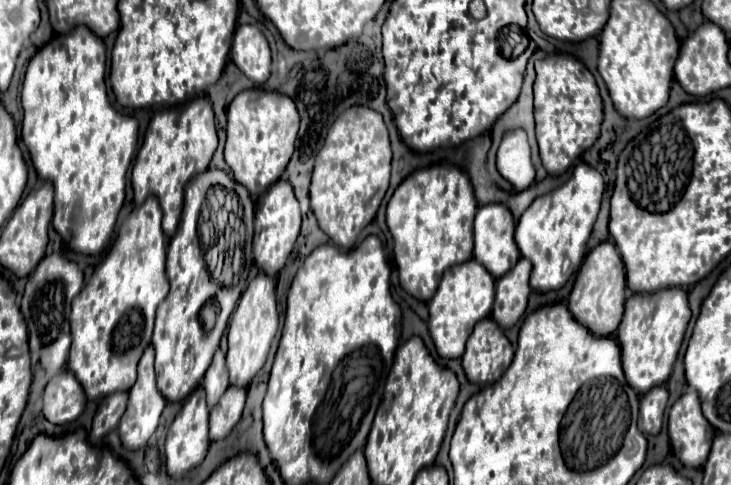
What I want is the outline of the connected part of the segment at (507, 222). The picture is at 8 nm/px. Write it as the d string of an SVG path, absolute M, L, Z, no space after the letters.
M486 204L474 220L474 260L498 280L516 266L520 250L514 242L516 222L504 204Z

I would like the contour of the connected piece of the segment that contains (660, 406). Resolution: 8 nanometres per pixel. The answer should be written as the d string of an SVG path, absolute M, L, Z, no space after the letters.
M656 386L642 398L642 402L640 402L640 432L658 434L662 430L666 404L668 404L666 386Z

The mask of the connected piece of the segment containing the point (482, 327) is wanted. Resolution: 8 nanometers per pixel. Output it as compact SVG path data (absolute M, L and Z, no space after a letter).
M484 318L476 324L466 344L462 368L470 382L494 384L506 372L512 358L514 348L510 340L492 318Z

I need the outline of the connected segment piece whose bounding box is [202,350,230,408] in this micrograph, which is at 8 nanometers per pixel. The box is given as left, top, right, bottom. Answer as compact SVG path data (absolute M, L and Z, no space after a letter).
M218 350L214 354L214 360L204 376L204 390L206 390L206 396L208 396L208 408L214 408L220 400L220 396L226 392L226 388L230 386L228 382L228 368L224 364L224 352Z

